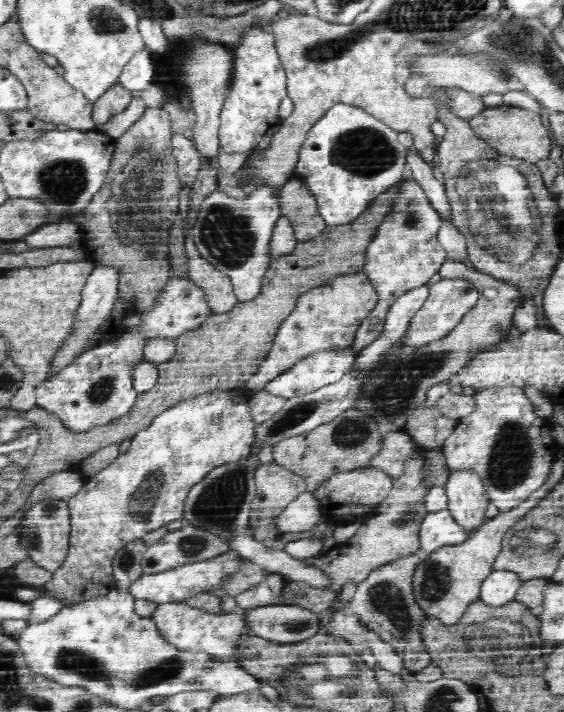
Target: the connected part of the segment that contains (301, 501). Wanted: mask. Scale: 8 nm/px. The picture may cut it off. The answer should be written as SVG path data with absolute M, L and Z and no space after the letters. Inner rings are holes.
M304 492L292 500L278 517L278 532L302 532L311 530L321 517L321 506L313 493Z

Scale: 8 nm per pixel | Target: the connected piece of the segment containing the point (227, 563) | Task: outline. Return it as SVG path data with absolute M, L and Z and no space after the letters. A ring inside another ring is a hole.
M230 550L210 560L184 564L183 567L170 568L164 572L143 574L129 586L129 593L135 599L149 600L158 604L184 602L187 598L196 596L200 592L211 592L216 585L220 584L222 578L228 576L229 573L237 571L241 560L244 560L244 558L240 554Z

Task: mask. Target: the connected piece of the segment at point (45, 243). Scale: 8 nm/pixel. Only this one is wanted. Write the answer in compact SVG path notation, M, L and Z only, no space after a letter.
M66 222L44 224L38 227L32 234L24 238L28 246L35 249L52 247L69 247L70 244L80 240L82 234L77 222Z

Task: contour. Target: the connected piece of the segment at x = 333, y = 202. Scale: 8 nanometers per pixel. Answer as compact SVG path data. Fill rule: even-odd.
M344 103L332 105L324 116L313 121L301 144L294 177L303 181L315 196L318 212L327 225L350 224L372 204L377 196L404 180L407 175L405 163L408 150L398 141L398 133L365 110Z

